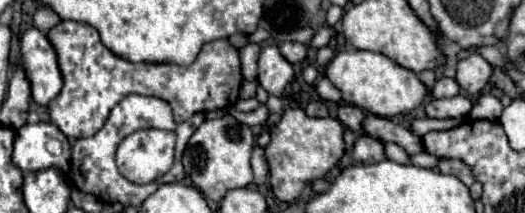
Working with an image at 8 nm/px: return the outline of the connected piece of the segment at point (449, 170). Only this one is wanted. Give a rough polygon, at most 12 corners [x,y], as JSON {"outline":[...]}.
{"outline":[[440,159],[438,169],[472,185],[472,169],[460,159]]}

